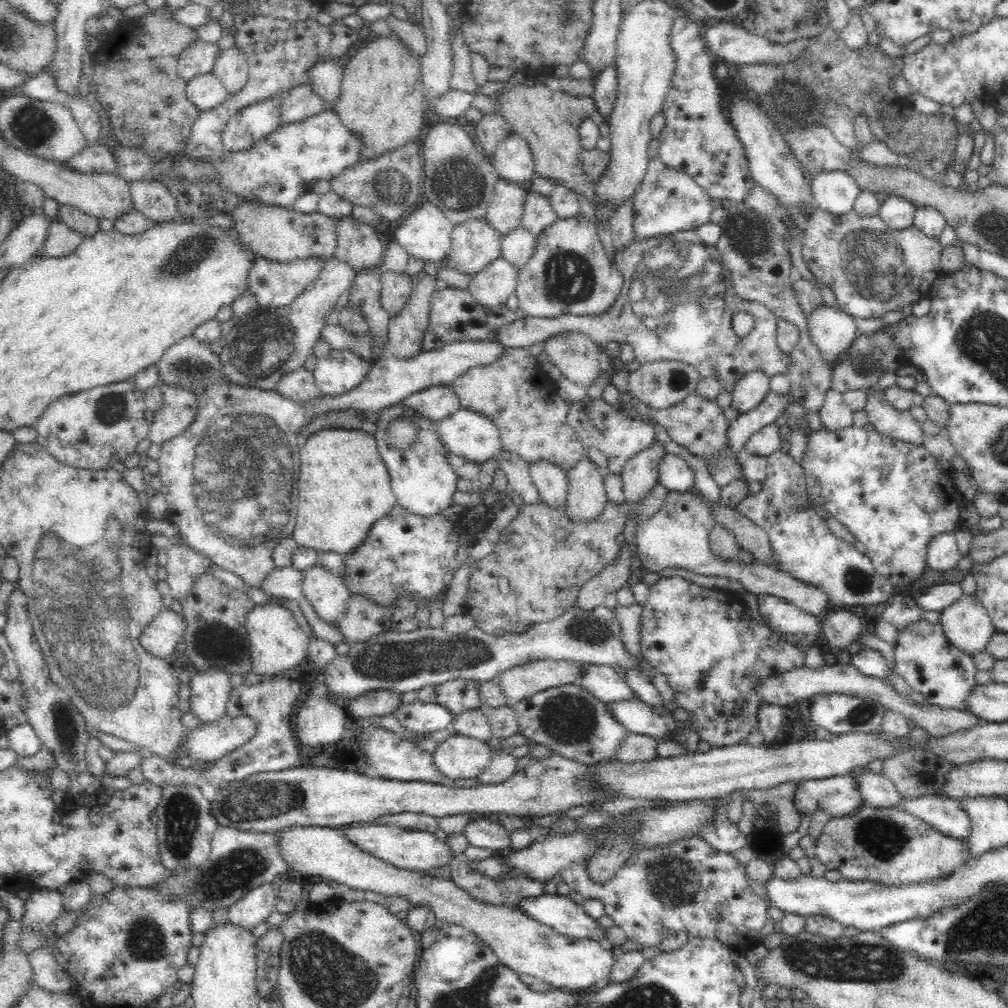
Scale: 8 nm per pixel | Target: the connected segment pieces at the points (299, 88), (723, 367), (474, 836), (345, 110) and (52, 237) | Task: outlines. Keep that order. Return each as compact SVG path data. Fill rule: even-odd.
M309 83L298 84L289 90L280 101L280 123L290 125L326 110L321 96L313 92Z
M733 286L726 288L726 308L724 308L724 316L722 316L722 324L718 328L718 332L714 334L714 340L710 344L706 344L704 348L696 350L696 369L700 373L701 378L715 377L719 383L721 390L732 392L737 384L736 380L740 380L746 372L762 371L769 377L776 374L788 374L789 354L786 354L777 343L777 316L764 304L759 302L750 302L742 300L734 290ZM744 311L753 316L753 327L746 336L738 336L734 333L731 325L732 315L736 312Z
M487 817L484 820L466 822L466 828L462 833L466 835L472 846L488 848L496 853L511 846L512 840L508 832L509 830L500 822Z
M398 33L392 36L376 35L343 66L340 98L333 110L342 125L362 141L364 146L360 150L360 161L375 160L391 151L397 153L404 145L420 141L426 129L420 55L411 54L405 46Z
M62 221L52 222L50 228L48 228L46 241L39 255L50 257L69 256L78 249L78 246L82 245L83 238L83 235L72 230L72 228L66 226Z

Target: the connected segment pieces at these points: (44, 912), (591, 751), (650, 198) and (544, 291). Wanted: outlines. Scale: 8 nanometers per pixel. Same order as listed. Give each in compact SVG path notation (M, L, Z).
M36 888L29 898L24 900L21 924L41 933L62 908L63 898L60 890Z
M577 683L563 684L559 687L547 688L536 692L528 698L519 700L511 706L519 725L519 734L526 736L531 742L547 746L551 752L564 756L570 760L576 760L582 764L596 764L596 762L608 762L615 758L620 744L629 736L629 731L621 722L618 722L610 711L610 705L582 688Z
M652 160L633 197L634 241L640 243L653 236L692 231L697 226L710 222L712 199L688 174L671 170L662 160Z
M580 213L572 218L559 218L535 239L536 250L518 273L514 293L517 296L519 308L528 316L542 318L554 318L568 313L578 316L605 313L620 294L624 276L615 267L615 260L611 262L606 257L595 223L588 217L580 216Z

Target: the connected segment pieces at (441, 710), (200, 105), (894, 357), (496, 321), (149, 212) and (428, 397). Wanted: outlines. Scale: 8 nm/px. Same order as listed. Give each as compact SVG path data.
M418 699L401 704L393 714L406 731L414 734L430 734L451 728L454 720L452 713L441 704L422 702Z
M211 72L194 76L186 84L186 97L201 111L223 104L227 93L218 77Z
M883 326L880 330L867 334L858 334L854 342L850 344L844 360L838 360L832 365L831 389L844 393L855 389L870 389L877 385L880 377L885 372L893 371L898 368L898 356L901 355L901 348L891 339L891 334L885 331Z
M442 286L430 298L428 330L424 332L422 348L424 351L441 349L445 344L457 340L494 341L496 329L509 325L516 320L515 311L505 304L490 308L476 302L467 289Z
M146 180L129 183L134 201L134 210L146 217L162 223L170 221L177 215L176 197L164 185Z
M438 386L420 390L401 400L402 406L414 410L418 416L424 416L437 423L450 416L461 407L458 396L451 386Z

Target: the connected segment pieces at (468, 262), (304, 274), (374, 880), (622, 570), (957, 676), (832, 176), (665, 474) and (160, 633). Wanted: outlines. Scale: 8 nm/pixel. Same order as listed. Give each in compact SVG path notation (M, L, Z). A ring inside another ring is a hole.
M485 218L461 222L452 229L452 248L445 260L462 274L480 272L501 257L501 237Z
M256 256L248 271L248 288L254 293L258 305L262 307L288 306L298 295L304 292L310 282L314 282L320 276L324 264L328 262L329 260L326 258L322 258L322 260L321 258L306 258L306 260L279 262Z
M294 825L278 829L277 847L288 869L302 873L306 878L320 876L346 884L353 890L370 890L388 897L403 898L405 906L427 908L442 924L457 924L475 934L490 947L502 965L518 975L530 974L551 987L580 994L591 984L610 974L614 960L611 947L585 938L558 934L552 927L530 918L508 904L492 904L472 897L466 889L458 887L455 878L436 878L424 871L403 870L384 862L350 842L343 827Z
M635 540L632 543L622 543L618 550L618 558L606 566L598 576L588 580L583 588L580 588L575 602L580 611L592 611L595 607L605 605L605 599L610 592L615 592L627 584L631 575L630 559L637 554Z
M926 620L908 624L898 631L894 646L895 669L912 690L923 694L924 702L942 708L966 709L966 697L977 685L974 675L977 673L972 655L955 648L946 639L940 624L930 624Z
M839 169L816 173L811 188L816 207L837 215L852 210L861 192L858 184Z
M672 453L662 455L658 465L659 475L657 483L666 490L686 492L694 485L694 473L688 467L688 463Z
M163 608L140 636L141 646L151 655L160 659L174 656L176 644L181 642L186 631L183 615L171 608Z

